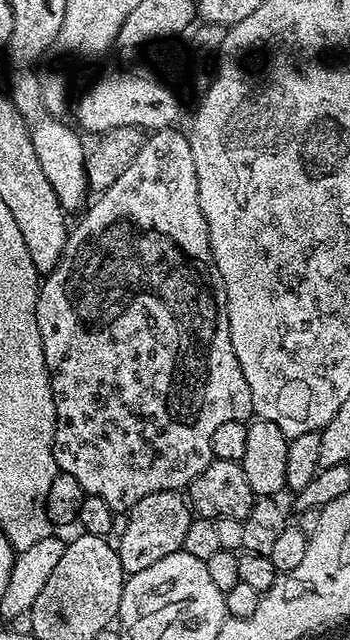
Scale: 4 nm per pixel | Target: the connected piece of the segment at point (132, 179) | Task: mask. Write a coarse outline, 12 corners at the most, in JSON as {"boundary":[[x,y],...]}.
{"boundary":[[187,139],[38,286],[52,455],[114,512],[253,417]]}

